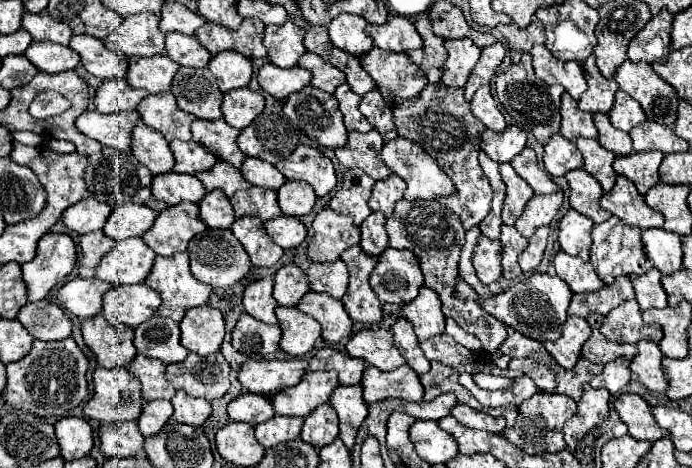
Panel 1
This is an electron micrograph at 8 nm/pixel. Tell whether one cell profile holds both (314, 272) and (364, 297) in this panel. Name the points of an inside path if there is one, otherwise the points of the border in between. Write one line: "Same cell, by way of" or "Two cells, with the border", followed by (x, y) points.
Two cells, with the border (340, 258), (347, 264), (348, 269), (348, 289), (346, 290), (346, 293), (345, 295), (343, 295), (343, 298), (341, 300)

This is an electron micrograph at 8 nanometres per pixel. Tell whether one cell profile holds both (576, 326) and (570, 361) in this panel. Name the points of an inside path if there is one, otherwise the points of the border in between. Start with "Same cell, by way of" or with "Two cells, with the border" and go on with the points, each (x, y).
Same cell, by way of (572, 345)

